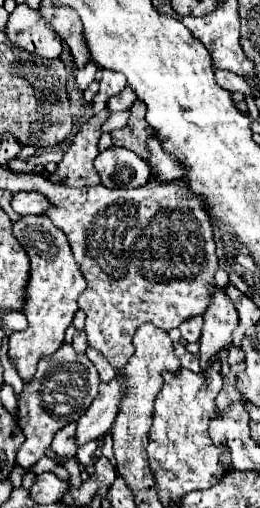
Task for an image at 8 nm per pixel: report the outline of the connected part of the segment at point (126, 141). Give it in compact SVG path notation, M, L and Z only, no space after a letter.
M136 99L134 105L130 107L130 121L128 121L128 125L118 129L118 131L112 131L110 135L112 135L112 141L114 141L116 147L126 147L126 149L134 151L138 157L142 157L150 165L150 151L148 151L146 141L150 137L154 137L156 131L146 123L144 113L146 113L144 101Z

